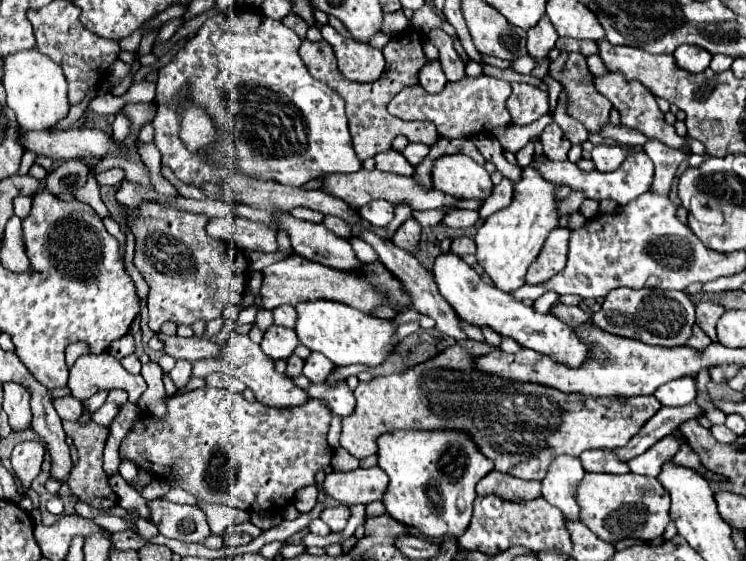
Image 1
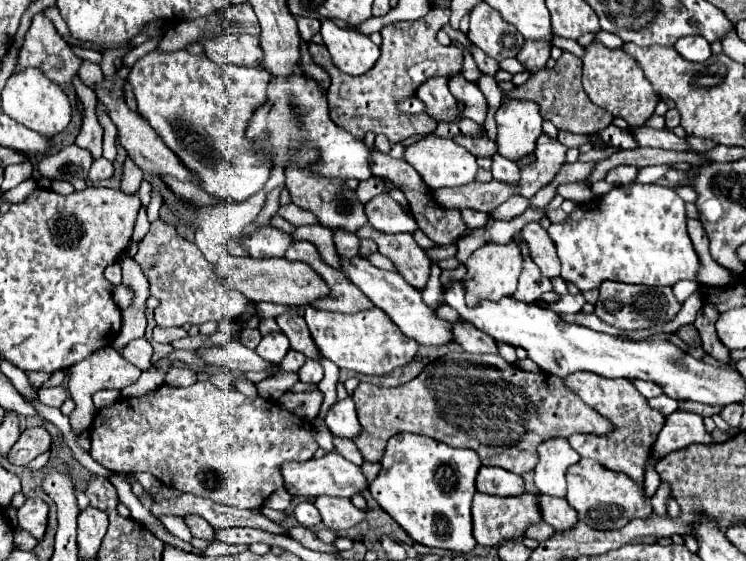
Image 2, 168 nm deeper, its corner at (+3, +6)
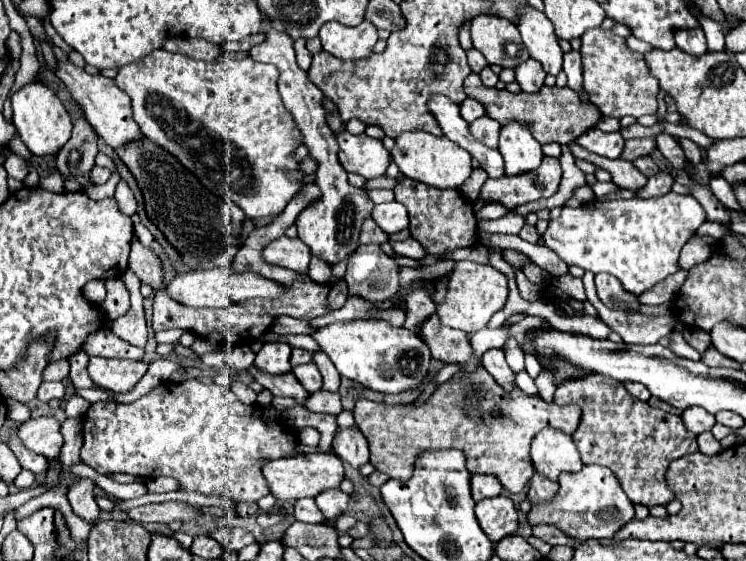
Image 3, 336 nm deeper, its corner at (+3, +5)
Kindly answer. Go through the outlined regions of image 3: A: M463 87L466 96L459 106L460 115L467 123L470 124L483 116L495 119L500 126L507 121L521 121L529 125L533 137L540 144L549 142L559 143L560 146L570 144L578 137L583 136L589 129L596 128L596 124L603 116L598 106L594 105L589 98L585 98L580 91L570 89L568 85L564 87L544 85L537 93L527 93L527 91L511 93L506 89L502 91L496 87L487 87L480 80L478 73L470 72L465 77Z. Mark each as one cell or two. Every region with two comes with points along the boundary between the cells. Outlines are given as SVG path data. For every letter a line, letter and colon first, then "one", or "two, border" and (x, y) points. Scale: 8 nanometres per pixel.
A: two, border (466, 96), (474, 97), (483, 106), (485, 115)

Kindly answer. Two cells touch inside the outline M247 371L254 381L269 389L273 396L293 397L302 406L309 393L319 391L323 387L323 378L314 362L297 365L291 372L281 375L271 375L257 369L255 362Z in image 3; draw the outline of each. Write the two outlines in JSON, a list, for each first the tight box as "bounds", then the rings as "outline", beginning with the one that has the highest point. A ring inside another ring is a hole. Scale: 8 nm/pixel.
[{"bounds":[247,362,308,406],"outline":[[[255,362],[250,365],[247,371],[254,378],[254,381],[269,389],[273,396],[293,397],[299,405],[304,406],[305,399],[308,397],[308,391],[304,390],[294,373],[271,375],[257,369]]]},{"bounds":[291,362,323,394],"outline":[[[314,362],[297,365],[293,367],[291,373],[294,373],[297,381],[302,384],[304,390],[308,391],[308,394],[319,391],[323,387],[323,378]]]}]

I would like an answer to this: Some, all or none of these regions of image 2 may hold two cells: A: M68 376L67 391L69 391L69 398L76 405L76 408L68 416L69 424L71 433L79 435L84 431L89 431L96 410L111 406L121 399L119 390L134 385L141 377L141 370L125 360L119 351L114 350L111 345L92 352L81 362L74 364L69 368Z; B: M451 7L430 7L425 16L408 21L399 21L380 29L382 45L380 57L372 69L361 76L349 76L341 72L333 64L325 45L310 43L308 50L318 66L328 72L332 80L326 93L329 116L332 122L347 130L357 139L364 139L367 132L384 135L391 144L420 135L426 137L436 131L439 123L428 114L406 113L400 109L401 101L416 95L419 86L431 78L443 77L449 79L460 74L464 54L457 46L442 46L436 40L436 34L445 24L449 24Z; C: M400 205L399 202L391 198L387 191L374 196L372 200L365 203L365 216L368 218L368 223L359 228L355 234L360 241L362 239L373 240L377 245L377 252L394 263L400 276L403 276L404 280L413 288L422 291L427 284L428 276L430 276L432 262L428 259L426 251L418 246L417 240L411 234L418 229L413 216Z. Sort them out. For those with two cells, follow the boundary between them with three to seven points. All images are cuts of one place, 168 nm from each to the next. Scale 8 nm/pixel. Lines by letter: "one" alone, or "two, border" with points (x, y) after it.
A: two, border (118, 390), (112, 388), (99, 389), (91, 397), (93, 406), (96, 409)
B: one
C: two, border (368, 223), (375, 229), (385, 233), (401, 231), (410, 233)

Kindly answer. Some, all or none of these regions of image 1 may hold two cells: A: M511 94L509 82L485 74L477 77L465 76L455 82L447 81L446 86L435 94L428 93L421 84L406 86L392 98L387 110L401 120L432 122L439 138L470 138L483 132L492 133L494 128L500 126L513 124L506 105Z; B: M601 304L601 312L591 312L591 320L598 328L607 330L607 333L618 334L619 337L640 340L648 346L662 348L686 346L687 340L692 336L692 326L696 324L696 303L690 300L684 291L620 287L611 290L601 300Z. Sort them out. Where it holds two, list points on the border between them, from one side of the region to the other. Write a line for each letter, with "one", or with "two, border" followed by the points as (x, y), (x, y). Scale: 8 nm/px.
A: one
B: one

